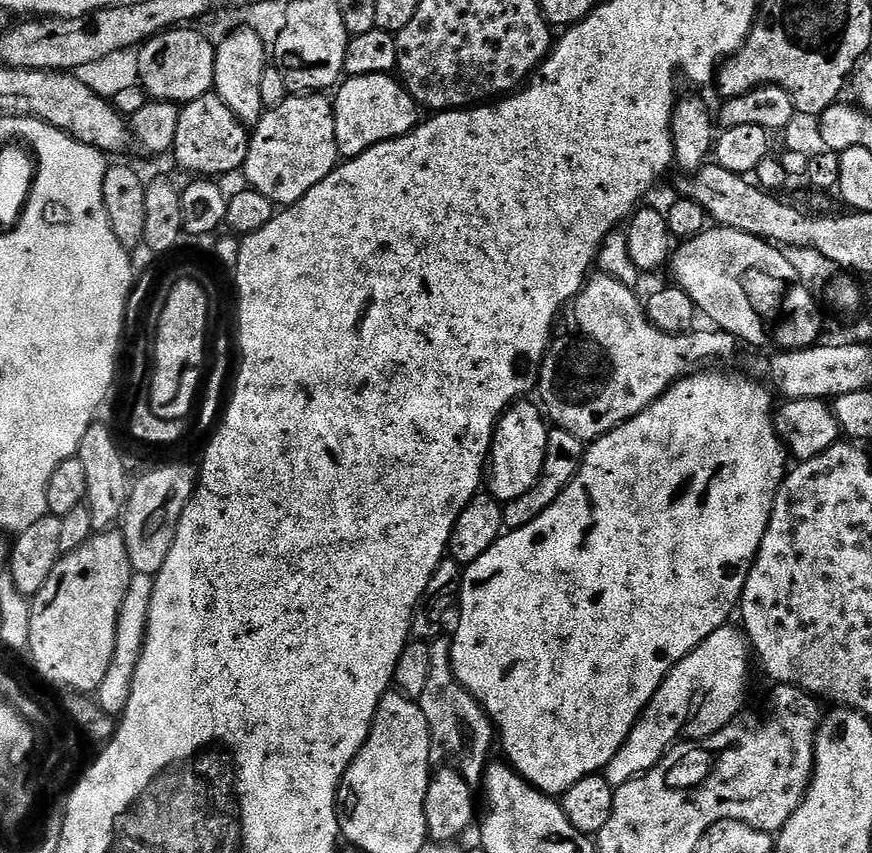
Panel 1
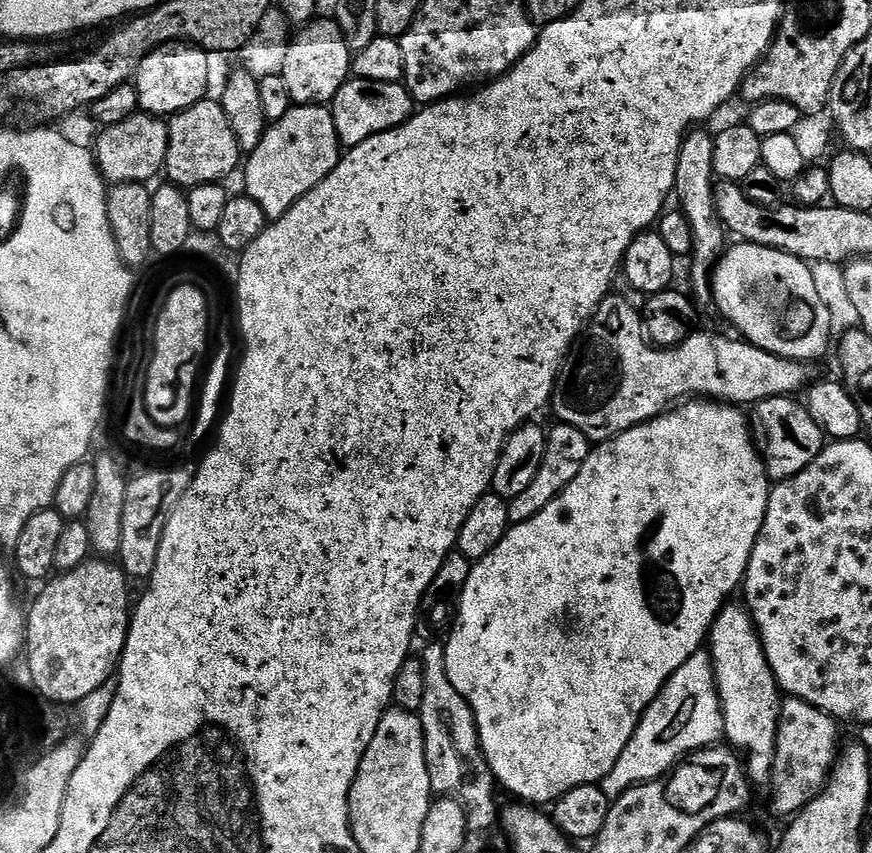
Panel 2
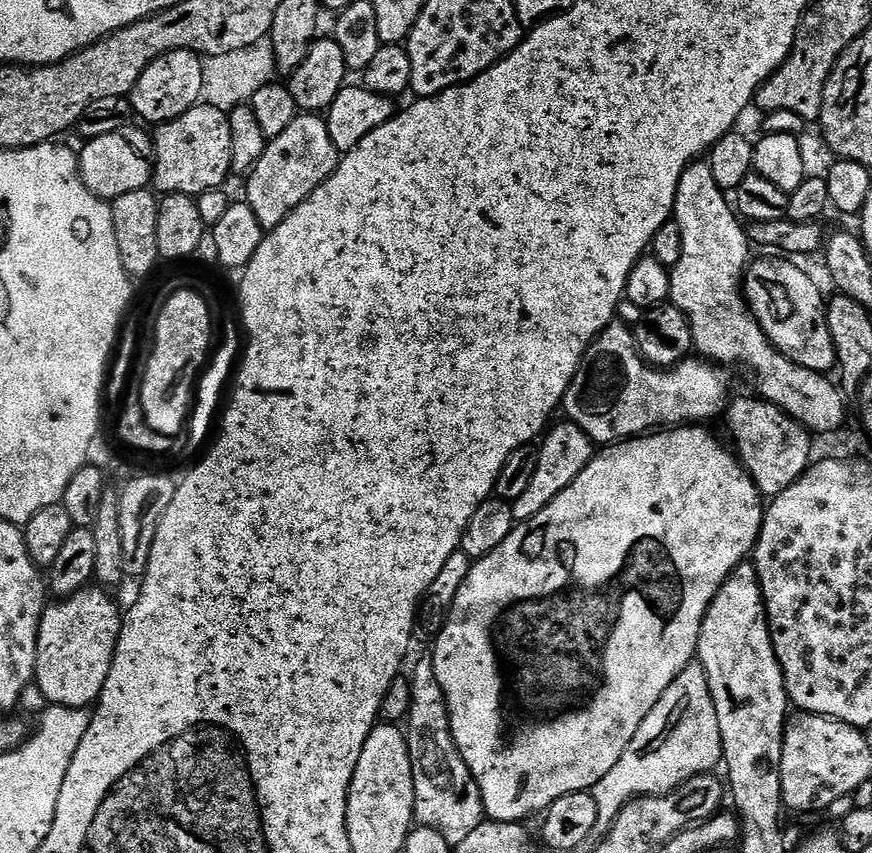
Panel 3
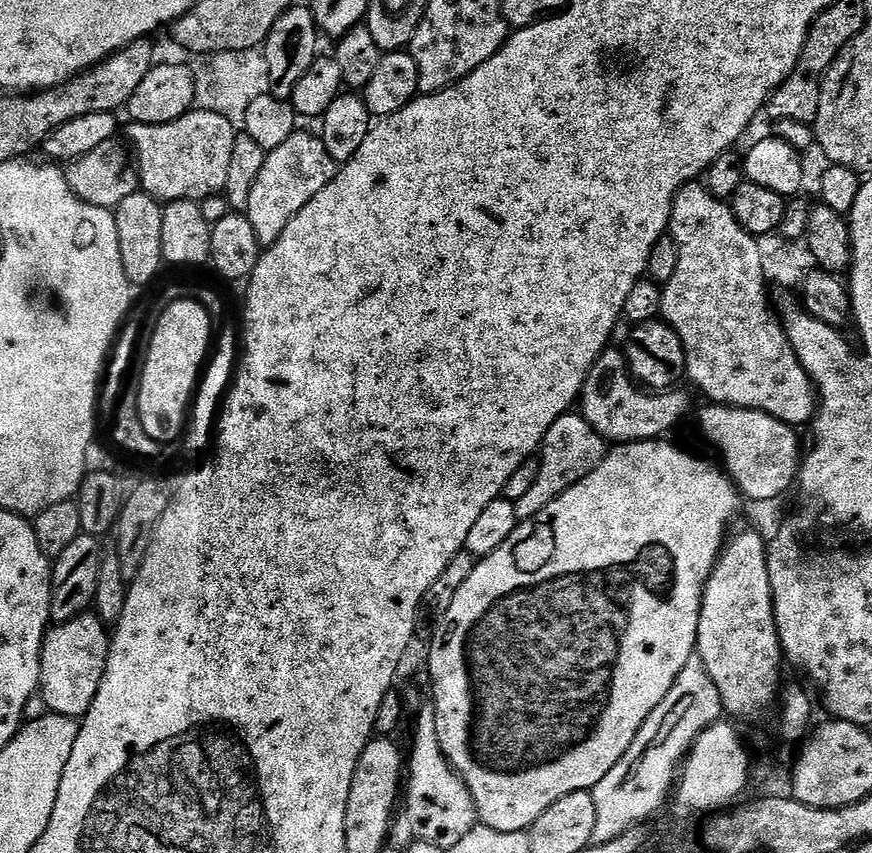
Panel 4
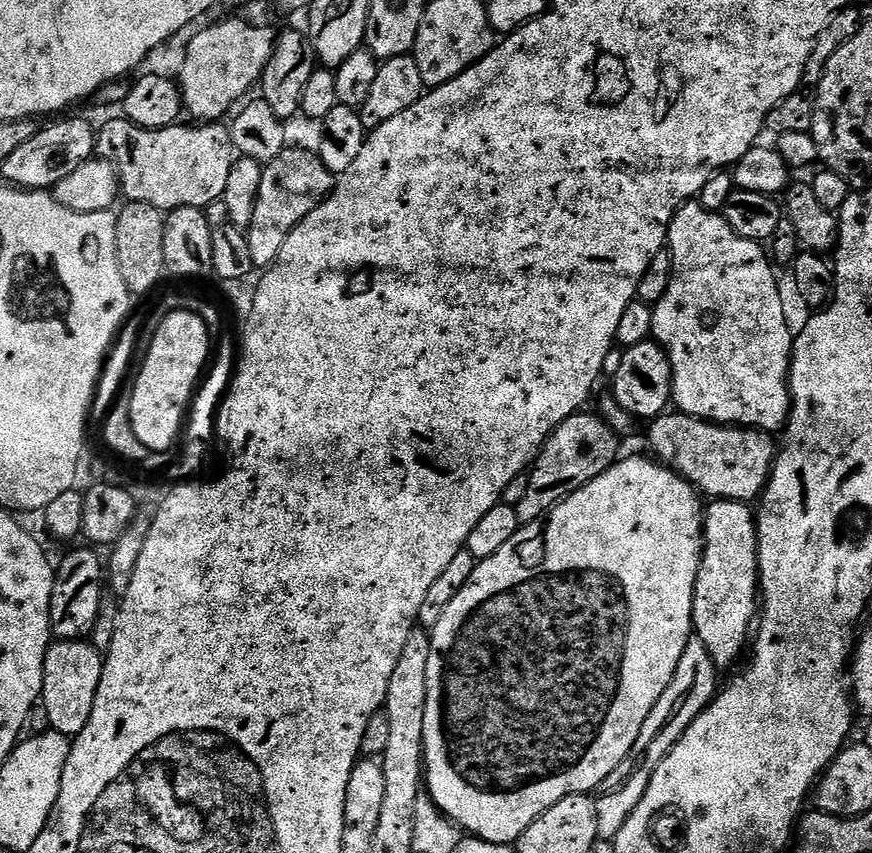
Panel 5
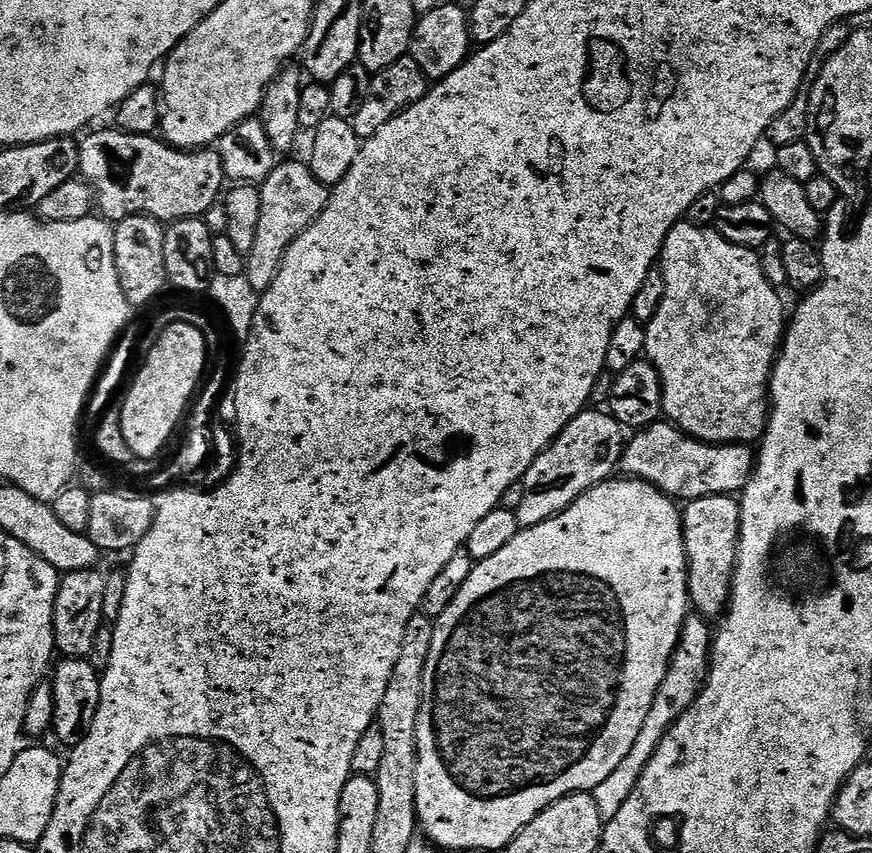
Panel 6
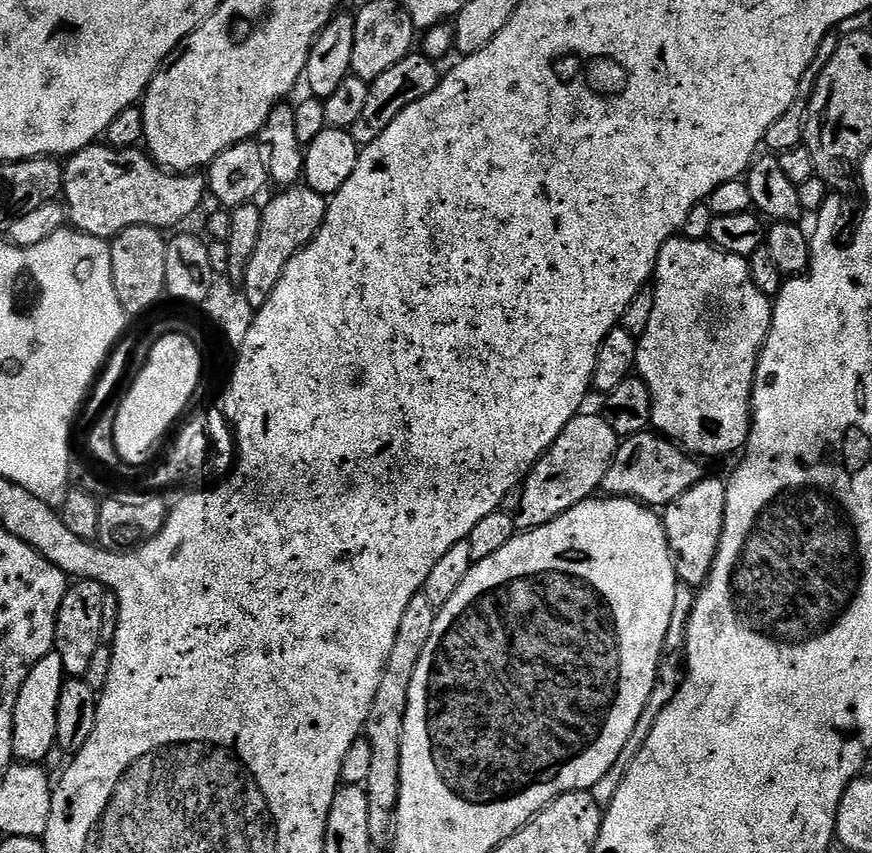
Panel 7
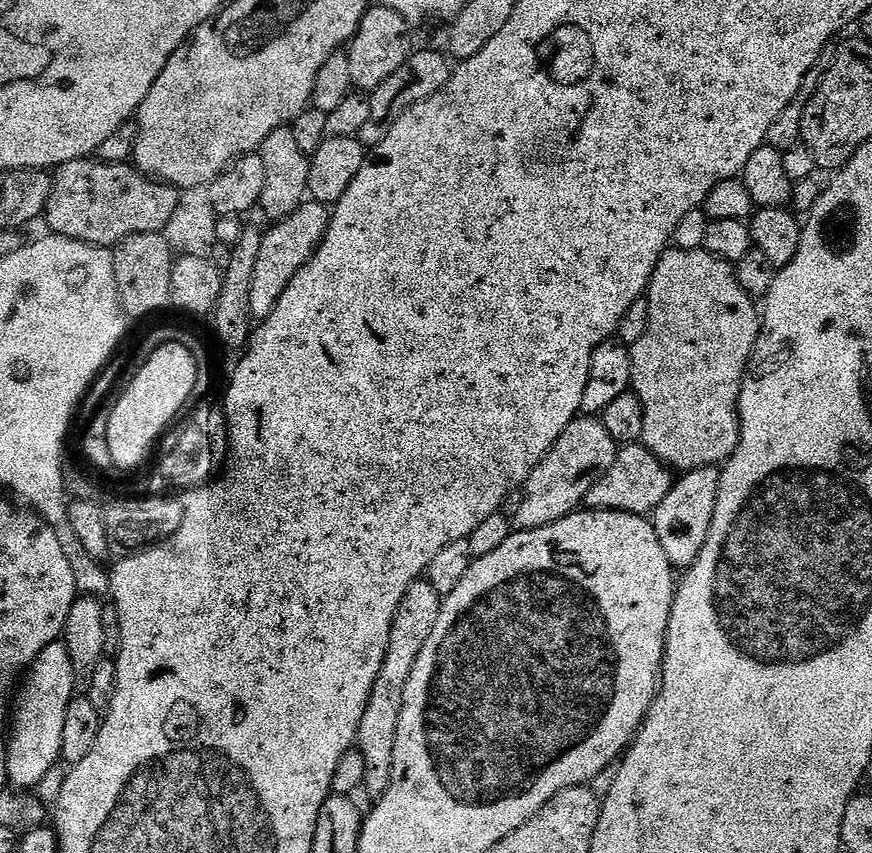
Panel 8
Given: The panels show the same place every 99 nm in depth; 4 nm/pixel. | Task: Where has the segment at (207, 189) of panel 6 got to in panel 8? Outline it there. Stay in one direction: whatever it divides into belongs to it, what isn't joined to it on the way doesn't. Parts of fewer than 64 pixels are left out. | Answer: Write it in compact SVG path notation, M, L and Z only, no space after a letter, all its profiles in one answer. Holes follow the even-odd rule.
M89 158L66 162L52 176L47 231L99 248L115 249L134 234L163 233L178 208L181 189L151 179L131 163L104 164Z

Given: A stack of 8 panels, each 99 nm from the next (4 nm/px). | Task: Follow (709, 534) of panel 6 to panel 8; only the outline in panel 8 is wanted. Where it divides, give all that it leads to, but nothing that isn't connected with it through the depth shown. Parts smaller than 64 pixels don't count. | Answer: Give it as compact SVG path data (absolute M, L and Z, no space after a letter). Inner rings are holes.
M716 466L696 468L693 472L683 473L673 483L666 498L662 498L651 517L658 534L658 542L662 542L662 550L666 550L666 558L672 563L673 569L688 569L698 558L702 546L706 546L710 526L714 522L714 506L718 502L720 473L721 469Z

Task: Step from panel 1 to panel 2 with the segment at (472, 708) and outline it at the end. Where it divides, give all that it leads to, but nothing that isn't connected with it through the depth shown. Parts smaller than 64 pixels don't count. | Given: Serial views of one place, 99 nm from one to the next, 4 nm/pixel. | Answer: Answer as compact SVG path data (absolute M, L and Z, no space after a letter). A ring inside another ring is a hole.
M432 640L427 644L423 654L420 654L425 685L418 715L423 727L424 758L430 772L431 788L433 793L440 796L459 796L461 803L468 807L468 829L476 834L492 827L496 820L498 822L498 808L496 812L494 802L496 783L480 753L472 708L454 689L446 674L443 643ZM472 776L474 779L470 780Z

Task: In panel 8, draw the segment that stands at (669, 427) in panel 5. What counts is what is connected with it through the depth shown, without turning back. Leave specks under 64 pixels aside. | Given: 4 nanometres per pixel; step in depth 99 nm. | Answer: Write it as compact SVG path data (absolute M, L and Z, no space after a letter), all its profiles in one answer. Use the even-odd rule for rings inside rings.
M626 444L617 451L614 466L586 494L583 507L597 512L629 512L647 517L655 513L674 483L673 469L661 462L645 444Z

